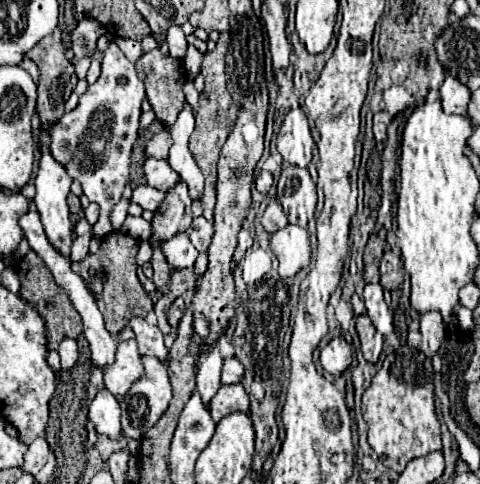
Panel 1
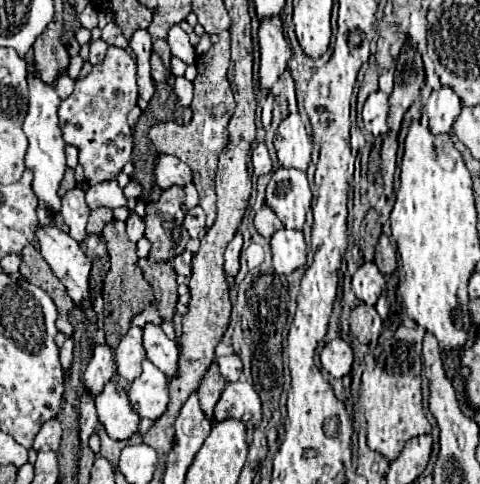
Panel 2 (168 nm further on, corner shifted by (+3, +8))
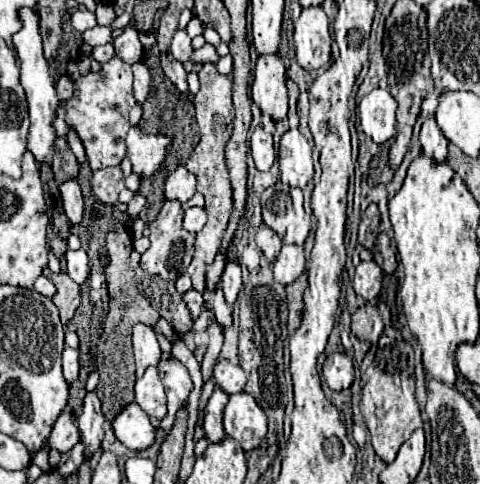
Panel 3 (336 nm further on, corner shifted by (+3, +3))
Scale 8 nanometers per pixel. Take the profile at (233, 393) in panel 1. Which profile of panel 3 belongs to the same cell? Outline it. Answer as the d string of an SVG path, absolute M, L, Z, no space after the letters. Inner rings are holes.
M241 391L229 395L229 403L223 411L223 427L225 433L237 439L245 451L251 451L267 433L267 417L255 399Z

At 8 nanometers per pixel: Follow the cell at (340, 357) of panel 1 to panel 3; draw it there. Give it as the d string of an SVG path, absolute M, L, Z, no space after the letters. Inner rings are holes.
M335 351L335 353L327 355L321 371L323 371L327 385L335 391L347 389L353 383L353 361L347 353Z

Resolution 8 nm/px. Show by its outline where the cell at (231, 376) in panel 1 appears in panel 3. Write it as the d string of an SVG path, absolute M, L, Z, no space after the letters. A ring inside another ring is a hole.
M217 361L215 365L215 385L219 385L227 395L243 391L247 379L239 365L233 365L231 361Z

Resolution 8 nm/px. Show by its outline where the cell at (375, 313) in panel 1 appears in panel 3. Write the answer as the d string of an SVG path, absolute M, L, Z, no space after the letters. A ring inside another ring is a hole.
M361 261L355 271L353 289L359 297L371 301L381 291L381 279L383 279L383 271L375 261Z

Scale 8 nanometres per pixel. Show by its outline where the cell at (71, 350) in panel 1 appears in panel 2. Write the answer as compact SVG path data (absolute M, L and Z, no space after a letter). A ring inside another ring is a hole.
M65 340L61 346L61 364L65 370L71 368L71 360L73 360L73 340Z

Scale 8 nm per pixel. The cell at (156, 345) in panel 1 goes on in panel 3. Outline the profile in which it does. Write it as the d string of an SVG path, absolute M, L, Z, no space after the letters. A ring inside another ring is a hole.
M161 353L161 361L159 361L157 369L161 373L161 383L163 383L165 393L167 393L169 411L167 411L167 417L159 423L156 430L169 431L173 421L175 421L177 409L183 407L187 397L189 397L189 391L191 391L193 383L189 379L189 373L187 373L185 365L181 365L181 361L173 357L173 353Z

